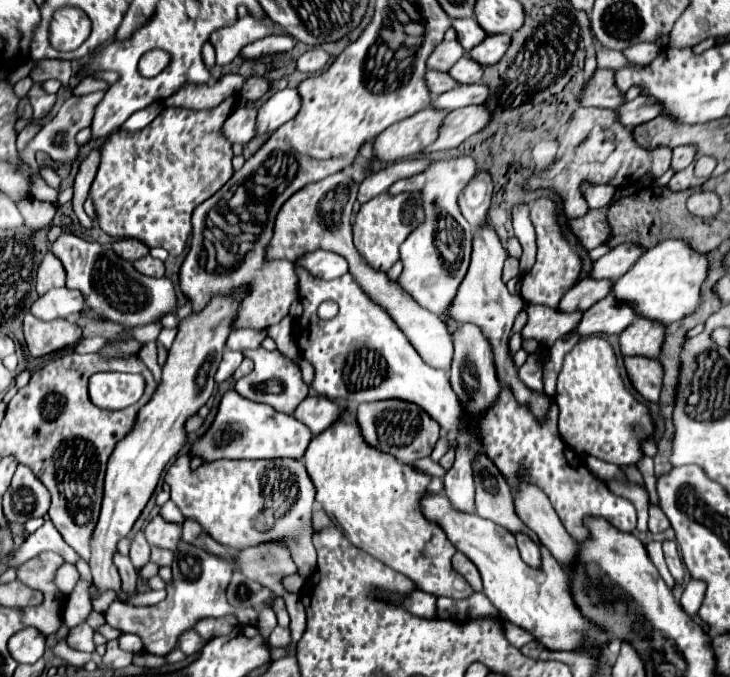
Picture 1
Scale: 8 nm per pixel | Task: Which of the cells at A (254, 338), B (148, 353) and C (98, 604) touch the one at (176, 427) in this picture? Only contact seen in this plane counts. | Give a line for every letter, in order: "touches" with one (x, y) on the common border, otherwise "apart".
A: touches (227, 338)
B: touches (161, 377)
C: touches (105, 590)

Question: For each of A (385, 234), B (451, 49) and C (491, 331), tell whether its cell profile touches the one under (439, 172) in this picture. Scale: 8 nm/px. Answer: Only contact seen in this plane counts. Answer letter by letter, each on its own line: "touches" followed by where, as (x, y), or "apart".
A: touches (419, 224)
B: apart
C: touches (461, 280)

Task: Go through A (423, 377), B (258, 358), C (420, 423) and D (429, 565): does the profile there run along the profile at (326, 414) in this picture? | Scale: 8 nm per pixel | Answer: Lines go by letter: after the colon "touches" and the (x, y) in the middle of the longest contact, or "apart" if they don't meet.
A: touches (327, 397)
B: touches (299, 404)
C: apart
D: touches (330, 426)

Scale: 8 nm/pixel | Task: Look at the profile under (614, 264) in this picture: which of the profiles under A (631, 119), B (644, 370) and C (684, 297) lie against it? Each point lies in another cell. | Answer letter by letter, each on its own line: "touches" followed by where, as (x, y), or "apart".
A: apart
B: apart
C: touches (630, 267)

